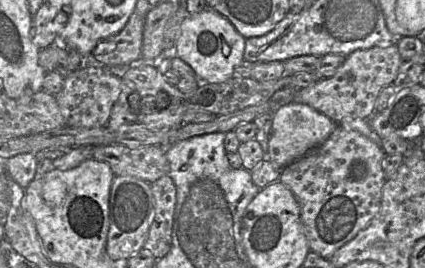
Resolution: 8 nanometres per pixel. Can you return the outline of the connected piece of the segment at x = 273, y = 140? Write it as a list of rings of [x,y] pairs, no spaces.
[[[294,102],[280,106],[273,114],[271,122],[268,140],[269,160],[280,170],[325,142],[338,125],[309,105]]]

